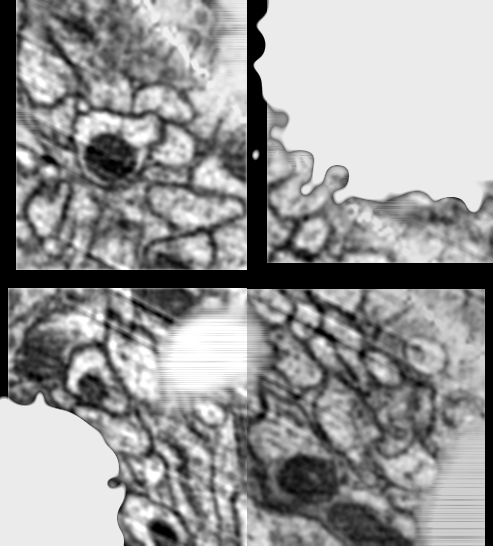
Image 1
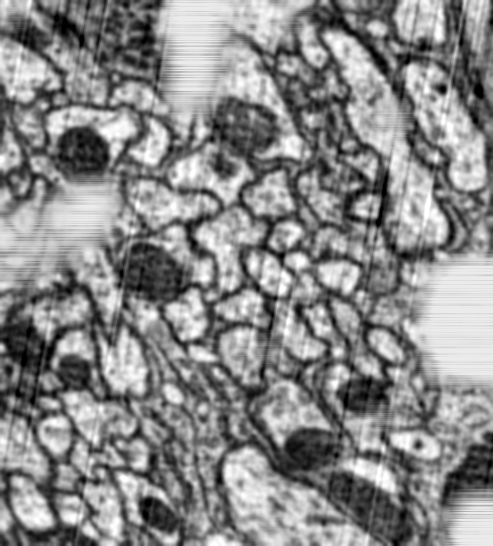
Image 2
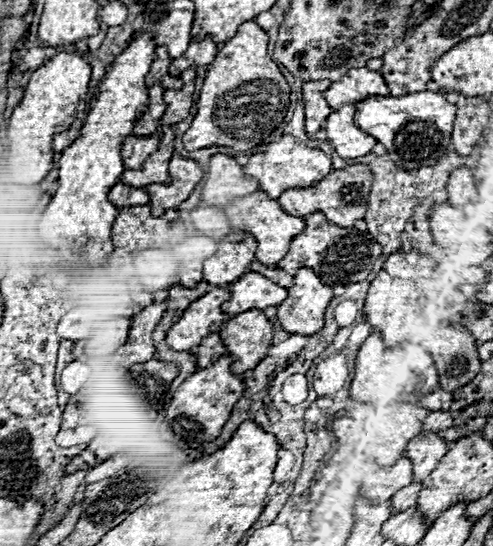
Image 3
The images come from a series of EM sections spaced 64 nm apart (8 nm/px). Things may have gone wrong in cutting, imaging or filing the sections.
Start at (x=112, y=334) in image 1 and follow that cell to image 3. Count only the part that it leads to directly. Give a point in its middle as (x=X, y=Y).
(x=378, y=368)

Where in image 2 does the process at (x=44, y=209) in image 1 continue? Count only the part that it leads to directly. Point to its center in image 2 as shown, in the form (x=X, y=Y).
(x=25, y=214)

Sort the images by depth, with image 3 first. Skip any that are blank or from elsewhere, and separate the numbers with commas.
3, 2, 1

